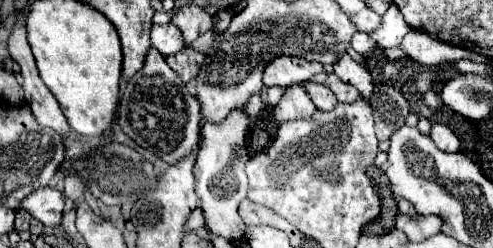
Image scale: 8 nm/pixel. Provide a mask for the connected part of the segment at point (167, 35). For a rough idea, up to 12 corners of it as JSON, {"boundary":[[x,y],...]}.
{"boundary":[[153,24],[151,44],[161,54],[185,50],[181,30],[171,24]]}

